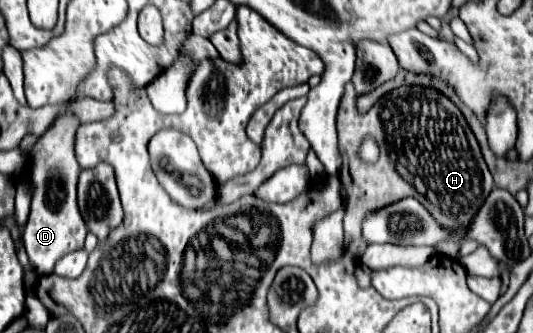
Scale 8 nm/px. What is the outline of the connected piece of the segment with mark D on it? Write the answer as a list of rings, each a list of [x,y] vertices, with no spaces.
[[[67,109],[57,121],[37,139],[31,157],[31,183],[35,185],[31,215],[23,229],[23,241],[29,261],[37,269],[37,275],[51,275],[53,265],[65,255],[83,249],[87,227],[77,209],[77,177],[81,167],[75,159],[75,133],[79,119]]]

